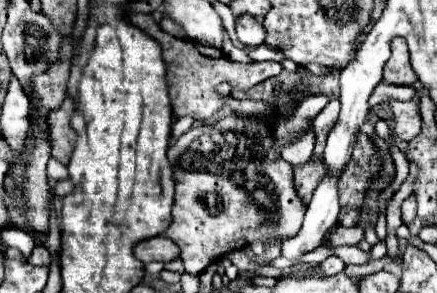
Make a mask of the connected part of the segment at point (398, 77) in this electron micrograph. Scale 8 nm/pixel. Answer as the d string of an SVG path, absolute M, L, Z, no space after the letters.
M393 38L391 42L391 58L385 64L383 82L397 86L413 86L417 82L417 74L409 64L409 52L405 38Z

